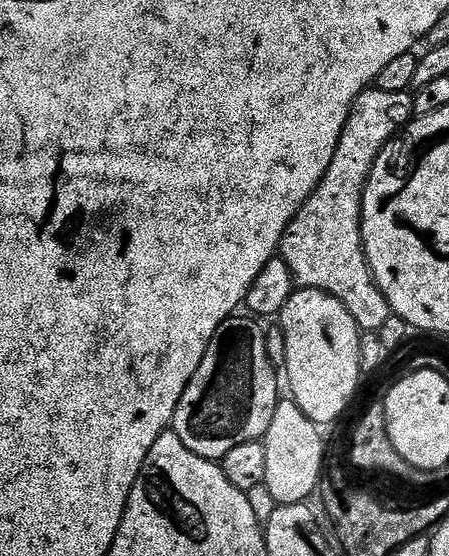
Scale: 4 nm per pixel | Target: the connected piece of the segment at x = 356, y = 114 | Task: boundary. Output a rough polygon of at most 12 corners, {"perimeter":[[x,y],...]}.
{"perimeter":[[370,86],[289,223],[294,285],[377,334],[391,313],[361,241],[363,194],[409,92]]}

